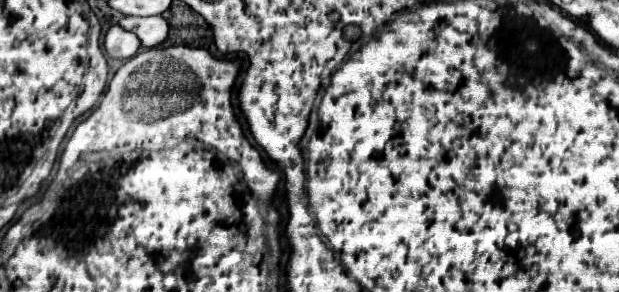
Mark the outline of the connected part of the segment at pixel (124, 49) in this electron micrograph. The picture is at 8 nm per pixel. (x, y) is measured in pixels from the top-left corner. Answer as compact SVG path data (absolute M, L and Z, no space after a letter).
M118 24L110 26L106 36L104 36L104 50L112 56L112 58L132 58L140 48L140 40L136 38L136 34L122 30Z

